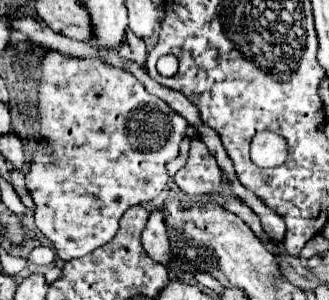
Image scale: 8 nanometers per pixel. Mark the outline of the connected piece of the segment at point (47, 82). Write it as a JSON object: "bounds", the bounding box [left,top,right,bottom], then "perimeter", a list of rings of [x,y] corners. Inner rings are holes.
{"bounds":[27,50,189,260],"perimeter":[[[49,50],[47,56],[43,58],[43,62],[41,62],[41,70],[43,70],[43,74],[41,74],[39,106],[37,106],[39,114],[41,114],[41,120],[39,120],[41,132],[39,132],[39,136],[49,142],[49,148],[41,150],[35,156],[35,160],[31,162],[29,172],[27,172],[27,188],[31,190],[33,200],[35,200],[35,224],[37,224],[37,228],[53,242],[53,246],[57,250],[57,258],[73,260],[73,258],[81,258],[81,256],[93,252],[95,248],[107,244],[117,234],[119,218],[125,214],[127,208],[151,202],[155,196],[159,196],[167,188],[167,182],[169,182],[167,162],[179,156],[179,144],[185,138],[185,130],[187,130],[189,124],[181,114],[171,110],[171,106],[167,102],[163,102],[161,98],[149,94],[145,90],[145,86],[133,74],[129,74],[125,70],[119,70],[119,68],[113,68],[113,66],[105,64],[101,58],[75,58],[75,56],[61,54],[57,50]]]}

